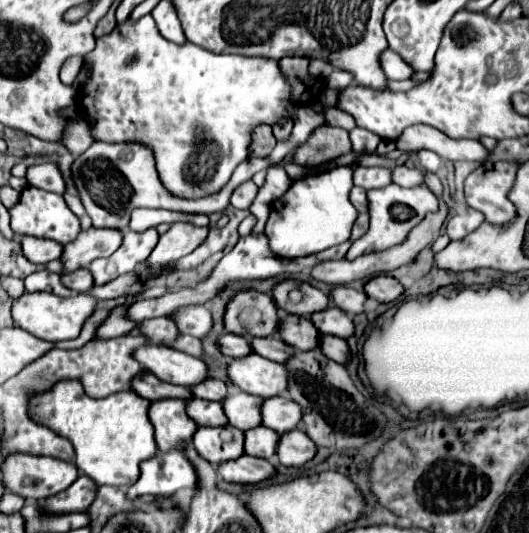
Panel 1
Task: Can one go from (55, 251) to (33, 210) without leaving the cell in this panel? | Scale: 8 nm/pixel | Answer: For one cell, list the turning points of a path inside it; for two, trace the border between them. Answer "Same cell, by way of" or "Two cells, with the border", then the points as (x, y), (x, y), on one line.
Two cells, with the border (16, 237), (26, 234), (37, 238), (54, 240), (60, 243), (60, 245), (64, 246)

